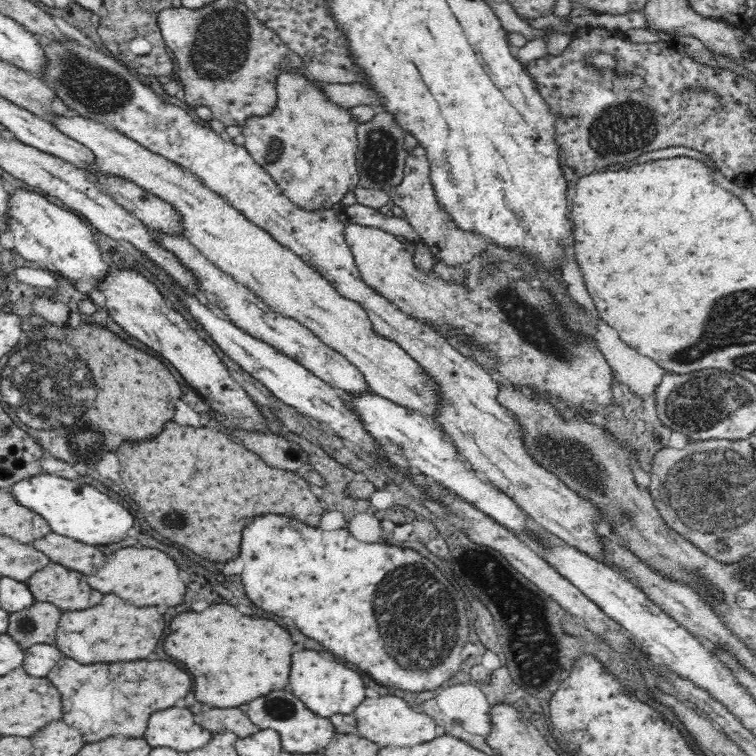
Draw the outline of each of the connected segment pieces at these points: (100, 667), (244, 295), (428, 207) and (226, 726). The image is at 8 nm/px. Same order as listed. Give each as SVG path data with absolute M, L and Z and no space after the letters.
M62 658L48 678L62 694L64 722L80 728L86 742L98 742L114 734L142 738L152 712L174 706L178 698L192 690L192 678L164 660L78 664L72 658Z
M150 230L150 233L165 249L176 253L180 263L194 273L203 301L208 302L220 315L230 320L240 330L273 346L282 354L289 356L292 360L313 372L325 383L337 387L344 394L356 396L356 394L362 394L362 392L372 391L358 367L345 359L337 350L324 344L318 338L318 335L300 324L300 321L274 312L252 289L240 284L240 281L236 281L234 277L210 262L204 256L204 253L200 252L184 236L165 234L165 232L159 230Z
M419 144L408 151L405 158L403 179L400 184L394 185L388 190L391 203L404 211L405 218L416 229L418 238L422 238L423 242L432 250L431 253L435 261L442 260L446 264L463 266L464 269L464 265L479 255L479 252L486 251L488 240L484 235L464 231L454 223L454 219L449 216L448 212L445 212L436 199L430 172L430 163L422 145Z
M212 708L196 716L196 722L210 732L236 732L238 736L250 736L258 732L258 728L250 722L250 718L240 708Z

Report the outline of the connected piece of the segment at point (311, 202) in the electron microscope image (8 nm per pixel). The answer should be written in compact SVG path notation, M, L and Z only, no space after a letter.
M282 72L276 78L277 101L275 107L263 117L248 117L241 133L244 135L246 150L260 164L278 187L294 204L307 212L318 212L322 208L341 209L341 200L347 192L358 188L356 153L357 139L356 117L350 115L348 107L336 105L324 91L322 82L307 80L303 74Z

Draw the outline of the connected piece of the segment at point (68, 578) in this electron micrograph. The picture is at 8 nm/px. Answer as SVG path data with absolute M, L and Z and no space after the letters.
M48 564L28 580L28 588L40 602L52 602L62 610L80 610L100 604L100 592L88 586L88 578L60 564Z

